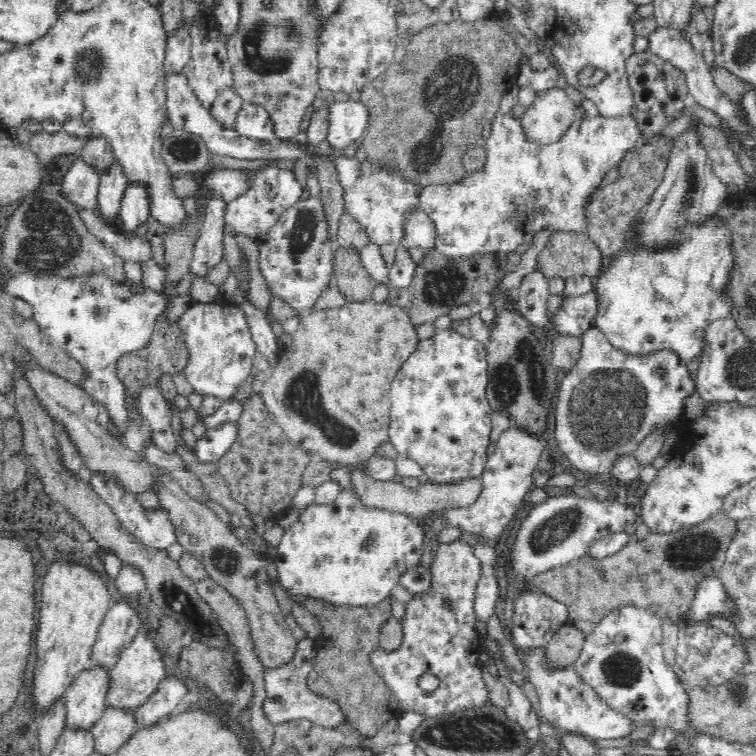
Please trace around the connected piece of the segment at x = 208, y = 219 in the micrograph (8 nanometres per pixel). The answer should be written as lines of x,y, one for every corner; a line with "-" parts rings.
212,197
204,204
202,227
190,261
190,276
207,277
209,271
222,262
224,230
227,229
224,206
226,203
218,197

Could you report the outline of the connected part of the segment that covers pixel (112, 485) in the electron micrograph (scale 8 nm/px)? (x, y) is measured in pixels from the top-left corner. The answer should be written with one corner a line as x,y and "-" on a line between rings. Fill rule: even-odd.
94,473
90,481
91,488
96,495
112,510
116,518
121,522
121,527
128,530
139,543
161,551
177,542
173,532
172,521
168,519
168,513
160,507
158,510
146,511
139,500
132,494
125,492
120,485
113,480
104,481
98,473

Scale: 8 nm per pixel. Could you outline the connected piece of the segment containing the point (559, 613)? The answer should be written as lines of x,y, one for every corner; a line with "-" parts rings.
528,590
514,600
510,638
516,649
547,646
551,636
568,622
568,606
536,590

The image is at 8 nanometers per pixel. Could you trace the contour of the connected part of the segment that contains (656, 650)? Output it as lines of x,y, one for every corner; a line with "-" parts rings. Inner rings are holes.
618,605
588,632
580,653
575,660
577,674
582,677
599,695
599,699
619,712
629,716
638,727
647,723
653,725
653,734
657,728
671,727
675,734
686,732
686,704
688,704
687,686
673,671
673,666
664,661
662,651
662,621
648,609
638,605

